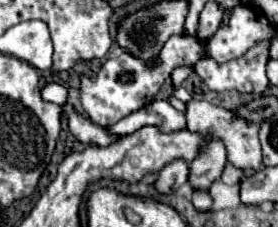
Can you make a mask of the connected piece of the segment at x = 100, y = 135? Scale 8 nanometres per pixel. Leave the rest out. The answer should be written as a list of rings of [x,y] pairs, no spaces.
[[[63,105],[63,111],[65,111],[67,117],[69,117],[69,129],[71,129],[71,133],[73,133],[81,143],[107,147],[107,145],[115,143],[117,139],[121,139],[121,135],[109,135],[107,129],[97,127],[97,125],[91,123],[89,119],[77,115],[69,105]]]

